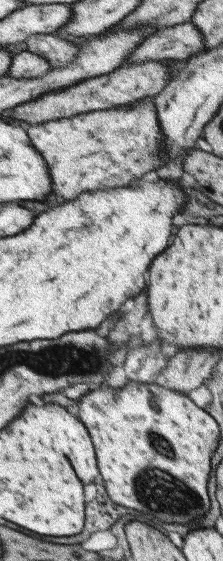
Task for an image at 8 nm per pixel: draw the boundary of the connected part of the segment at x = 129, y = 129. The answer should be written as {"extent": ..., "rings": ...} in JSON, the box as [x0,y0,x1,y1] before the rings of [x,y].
{"extent":[23,98,169,213],"rings":[[[148,98],[119,105],[113,109],[85,113],[73,119],[46,121],[29,127],[35,147],[49,163],[53,175],[53,193],[45,201],[23,203],[35,213],[43,213],[49,207],[77,199],[85,191],[125,187],[137,177],[153,169],[161,170],[169,159],[165,149],[165,136],[158,121],[158,107]]]}

